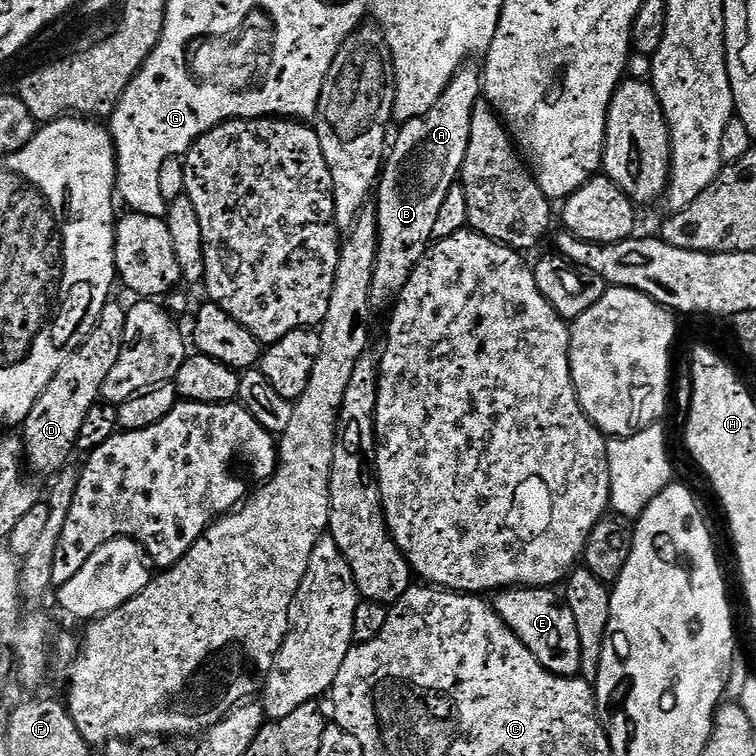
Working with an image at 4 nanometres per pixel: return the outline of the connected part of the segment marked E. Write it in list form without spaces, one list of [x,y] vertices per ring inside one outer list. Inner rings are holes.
[[[515,587],[505,589],[494,607],[508,628],[535,654],[544,668],[556,676],[577,677],[584,668],[577,618],[567,601],[553,589]]]

